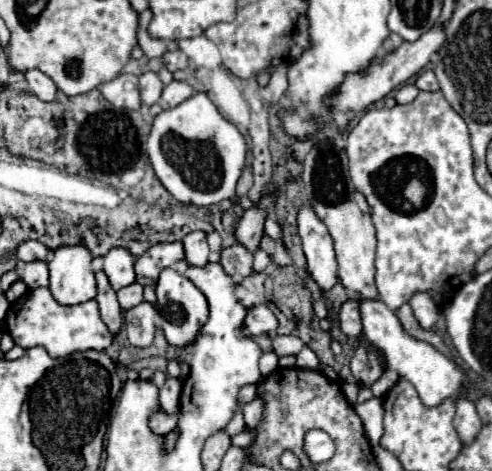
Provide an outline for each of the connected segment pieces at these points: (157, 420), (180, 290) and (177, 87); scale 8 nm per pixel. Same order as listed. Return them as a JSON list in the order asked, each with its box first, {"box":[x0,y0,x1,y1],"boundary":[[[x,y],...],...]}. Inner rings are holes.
[{"box":[148,411,179,435],"boundary":[[[154,411],[152,415],[150,415],[150,421],[148,421],[148,425],[150,425],[150,429],[152,429],[152,433],[154,435],[166,435],[168,431],[172,431],[174,427],[176,427],[176,423],[178,423],[179,413],[170,415],[164,415],[164,413],[158,413],[158,411]]]},{"box":[156,269,208,347],"boundary":[[[174,269],[162,271],[158,283],[156,283],[156,295],[158,295],[158,311],[162,315],[162,329],[166,335],[166,341],[174,347],[186,347],[194,343],[200,335],[200,329],[204,327],[208,319],[208,301],[204,293],[184,275],[180,275]]]},{"box":[158,81,194,109],"boundary":[[[172,81],[170,85],[164,87],[158,105],[162,109],[172,109],[172,107],[180,105],[182,101],[186,101],[188,97],[192,97],[192,95],[194,95],[194,91],[186,81]]]}]

